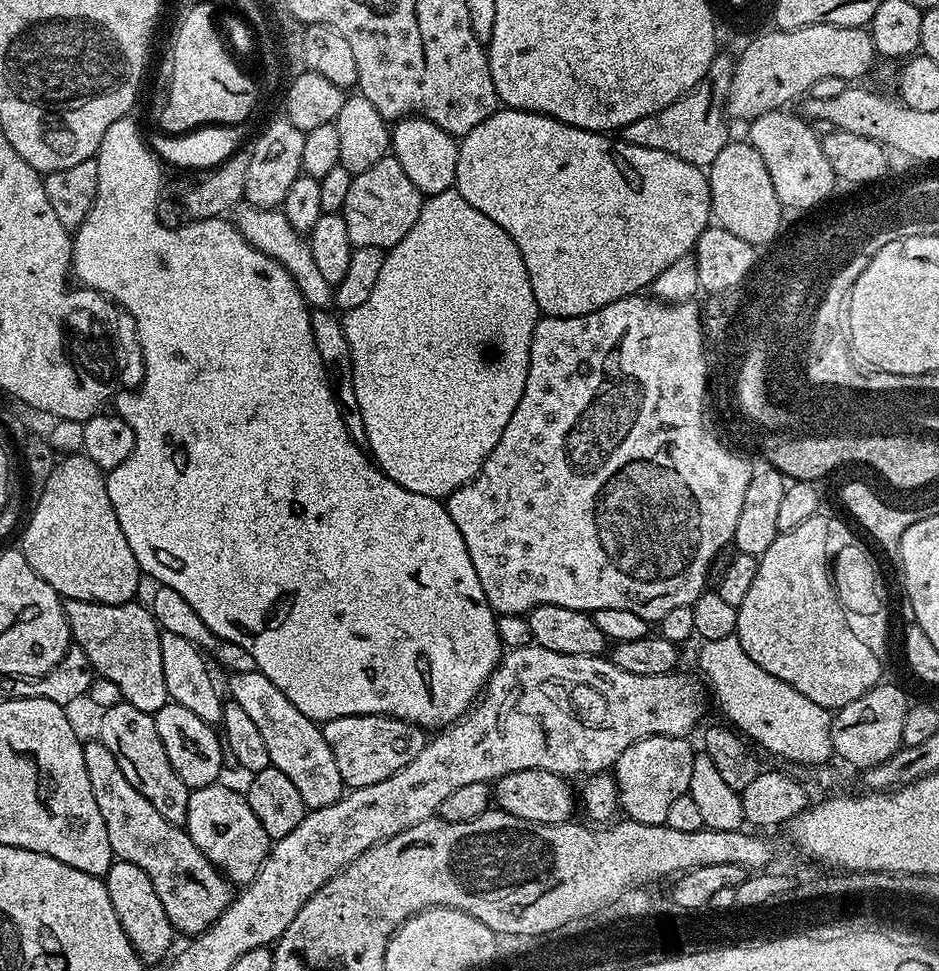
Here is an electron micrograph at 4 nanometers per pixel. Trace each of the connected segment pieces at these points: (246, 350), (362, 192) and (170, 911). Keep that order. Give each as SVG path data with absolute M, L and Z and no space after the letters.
M127 115L127 116L124 116L124 117L123 117L123 118L122 118L122 119L121 119L121 120L119 120L119 121L118 121L118 122L114 122L114 126L110 126L110 130L106 130L106 134L105 134L105 135L104 135L104 137L103 137L103 138L102 138L102 142L101 142L101 143L100 143L100 151L99 151L99 152L97 152L97 153L96 153L96 155L95 155L95 157L94 157L94 159L95 159L95 162L96 162L96 165L97 165L97 166L98 166L98 178L97 178L97 179L96 179L96 197L95 197L95 198L94 198L94 206L90 206L90 214L86 214L86 222L82 222L82 226L81 226L81 227L80 227L80 228L77 228L77 229L75 229L75 232L74 232L74 235L73 235L73 236L72 236L72 270L71 270L71 275L72 275L72 276L73 276L73 277L75 277L75 279L76 279L76 276L77 276L77 278L78 278L78 279L80 279L80 280L77 280L77 281L79 281L79 283L80 283L80 284L81 284L81 285L83 285L83 287L85 287L85 288L95 288L95 289L96 289L96 291L97 291L97 292L99 292L99 293L101 293L101 294L103 294L103 295L104 295L104 296L105 296L105 297L107 297L107 299L108 299L108 300L109 300L109 301L112 301L112 300L117 300L117 302L118 302L118 303L120 303L120 304L121 304L121 306L122 306L122 307L124 307L124 308L125 308L125 310L126 310L126 311L128 311L128 312L129 312L129 314L130 314L130 315L132 315L132 320L133 320L133 322L134 322L134 323L136 323L136 340L137 340L137 342L138 342L138 343L140 343L140 352L141 352L141 354L142 354L142 355L144 355L144 381L142 381L142 382L141 382L141 384L140 384L140 389L138 389L138 390L137 390L137 392L120 392L120 391L117 391L117 392L116 392L116 393L115 393L115 396L114 396L114 404L115 404L115 400L116 400L116 408L115 408L115 407L114 407L114 412L115 412L115 415L117 415L117 416L121 416L121 417L122 417L122 418L123 418L123 420L125 420L125 421L126 421L126 422L130 422L130 430L134 430L134 450L130 450L130 458L126 458L126 462L122 462L122 466L118 466L118 467L117 467L117 468L113 468L113 469L111 469L111 471L109 471L109 472L108 472L108 473L107 473L107 476L106 476L106 479L107 479L107 481L108 481L108 493L109 493L109 494L110 494L110 506L114 506L114 510L115 510L115 511L116 511L116 513L117 513L117 514L118 514L118 522L119 522L119 523L120 523L120 525L121 525L121 526L122 526L122 534L126 534L126 542L130 542L130 550L134 550L134 558L135 558L135 559L136 559L136 561L137 561L137 562L138 562L138 566L139 566L139 567L140 567L140 570L141 570L141 573L143 573L143 575L144 575L144 576L145 576L145 577L148 577L148 576L153 576L153 578L154 578L154 579L156 579L156 581L155 581L155 583L156 583L156 584L157 584L157 585L164 585L164 586L166 586L166 587L170 587L170 589L171 589L171 590L176 590L176 591L177 591L177 592L178 592L178 594L180 594L180 595L181 595L181 596L182 596L182 598L184 598L184 599L185 599L185 600L186 600L186 602L188 602L188 603L189 603L189 604L190 604L190 606L192 606L192 607L193 607L193 608L194 608L194 611L195 611L195 613L196 613L196 614L198 614L198 616L199 616L199 617L200 617L200 618L202 618L202 621L204 621L204 623L205 623L205 624L206 624L206 626L208 626L208 627L209 627L209 628L210 628L210 630L212 630L212 631L213 631L213 634L215 634L215 635L216 635L216 637L219 637L219 639L220 639L220 640L221 640L221 641L228 641L228 642L230 642L230 643L234 643L234 644L237 644L237 645L238 645L238 646L240 646L240 647L242 647L242 648L243 648L243 650L246 650L246 651L247 651L247 653L249 653L249 654L250 654L250 655L251 655L251 657L253 657L253 658L254 658L254 662L255 662L255 663L256 663L256 671L258 671L258 672L261 672L261 674L263 674L263 675L265 675L265 676L266 676L266 678L268 678L268 679L269 679L269 680L270 680L270 682L272 682L272 683L273 683L273 684L274 684L274 686L276 686L276 687L277 687L277 688L278 688L278 689L280 689L280 690L282 690L282 693L283 693L283 694L285 694L285 696L286 696L286 698L288 698L288 699L289 699L289 700L290 700L290 702L292 702L292 703L293 703L293 704L294 704L294 706L296 706L296 707L297 707L297 708L298 708L298 710L300 710L300 711L301 711L301 712L302 712L302 714L304 714L304 715L305 715L305 716L306 716L306 718L308 718L308 719L310 719L310 720L313 720L313 721L315 721L315 722L323 722L323 721L326 721L326 720L333 720L333 719L334 719L334 718L346 718L346 717L347 717L347 716L393 716L393 717L394 717L394 718L398 718L398 719L399 719L399 720L409 720L409 721L410 721L410 722L411 722L411 724L419 724L419 725L420 725L420 727L421 727L421 728L423 728L423 729L425 729L425 730L431 730L431 728L436 728L436 729L432 729L432 730L443 730L443 729L445 729L445 728L447 728L447 727L448 727L448 725L449 725L449 724L454 724L454 723L456 723L456 721L457 721L457 720L460 720L460 719L462 719L462 717L464 717L464 716L465 716L465 714L466 714L466 713L468 713L468 709L469 709L469 708L471 708L471 707L472 707L472 705L473 705L473 704L475 704L475 703L476 703L476 701L477 701L477 700L479 700L479 699L481 699L481 696L482 696L482 693L483 693L483 691L484 691L484 689L485 689L485 688L487 688L487 687L488 687L488 680L489 680L489 679L490 679L490 677L491 677L491 676L492 676L492 671L493 671L493 670L494 670L494 669L495 669L495 668L496 668L496 665L497 665L497 664L499 664L499 662L500 662L500 658L501 658L501 655L502 655L502 645L501 645L501 643L500 643L500 639L499 639L499 638L498 638L498 626L497 626L497 625L496 625L496 622L497 622L497 619L498 619L498 616L497 616L497 613L495 613L495 612L493 612L493 611L492 611L492 607L491 607L491 606L489 606L489 605L488 605L488 599L487 599L487 598L486 598L486 594L485 594L485 593L484 593L484 591L483 591L483 590L482 590L482 582L478 582L478 574L474 574L474 566L473 566L473 565L472 565L472 563L471 563L471 562L470 562L470 554L469 554L469 553L468 553L468 551L467 551L467 550L466 550L466 542L462 542L462 534L461 534L461 533L460 533L460 531L459 531L459 530L458 530L458 526L454 526L454 518L450 518L450 514L449 514L449 513L448 513L448 509L447 509L447 507L445 507L445 505L444 505L444 504L443 504L443 503L441 503L441 501L440 501L440 500L439 500L439 499L437 499L437 497L434 497L434 496L427 496L427 495L426 495L426 494L414 494L414 490L406 490L406 489L405 489L405 488L403 488L403 487L402 487L402 486L398 486L398 482L394 482L394 481L393 481L393 480L392 480L392 479L390 479L390 477L389 477L389 476L387 476L387 475L386 475L386 473L384 473L384 472L382 472L382 471L380 471L380 469L379 469L379 468L377 468L377 467L376 467L376 465L375 465L375 463L373 463L373 461L372 461L372 460L371 460L371 459L370 459L370 456L369 456L369 453L368 453L368 452L367 452L367 451L365 451L365 449L364 449L364 448L363 448L363 447L361 447L361 445L358 445L358 444L356 444L356 443L354 443L354 441L352 441L352 435L351 435L351 434L350 434L350 433L348 433L348 431L347 431L347 430L346 430L346 426L345 426L345 425L344 425L344 423L343 423L343 422L342 422L342 418L341 418L341 417L340 417L340 403L339 403L339 402L337 402L337 400L336 400L336 396L335 396L335 395L334 395L334 393L332 393L332 391L331 391L331 390L330 390L330 386L329 386L329 385L328 385L328 371L326 371L326 369L325 369L325 368L324 368L324 363L323 363L323 362L322 362L322 354L318 354L318 346L314 346L314 334L313 334L313 333L312 333L312 315L311 315L311 313L310 313L310 307L309 307L309 304L308 304L308 303L307 303L307 301L305 301L305 300L304 300L304 298L303 298L303 295L302 295L302 293L300 293L300 290L299 290L299 288L298 288L298 286L297 286L297 285L296 285L296 280L295 280L295 278L294 278L294 277L292 277L292 276L291 276L291 275L290 275L290 273L288 273L288 272L287 272L287 270L286 270L286 269L285 269L285 268L284 268L284 267L283 267L283 265L281 265L281 264L280 264L280 263L279 263L279 262L278 262L278 261L276 261L276 260L275 260L275 259L274 259L274 258L272 258L272 257L268 257L268 256L267 256L267 255L266 255L266 254L264 254L264 253L263 253L263 252L262 252L262 251L261 251L261 250L258 250L258 249L255 249L255 248L254 248L254 246L252 246L252 245L251 245L251 244L250 244L250 242L248 242L248 241L247 241L247 240L246 240L246 238L244 238L244 237L243 237L243 236L242 236L242 234L241 234L241 233L240 233L240 232L239 232L239 230L237 230L237 228L236 228L236 226L235 226L235 224L233 224L233 223L232 223L232 221L231 221L231 219L228 219L228 218L221 218L221 217L218 217L218 216L215 216L215 217L214 217L214 218L210 218L210 219L209 219L209 220L193 220L193 221L191 221L191 222L184 222L184 225L182 225L182 226L181 226L181 228L163 228L163 226L162 226L162 225L160 225L160 220L159 220L159 218L158 218L158 217L156 217L156 195L158 195L158 194L159 194L159 192L160 192L160 167L162 167L162 164L161 164L161 161L160 161L160 160L159 160L159 159L157 159L157 157L156 157L156 156L155 156L155 155L154 155L154 153L153 153L153 151L152 151L152 150L151 150L151 149L150 149L150 147L149 147L149 145L148 145L148 144L147 144L147 143L146 143L146 140L145 140L145 137L144 137L144 136L143 136L143 138L142 138L142 137L140 137L140 128L139 128L139 126L138 126L138 125L136 125L136 124L135 124L135 122L134 122L134 121L132 121L132 119L133 119L133 117L132 117L132 116L131 116L131 115Z
M389 154L383 156L370 170L362 170L353 175L350 182L350 194L346 194L346 202L342 215L346 222L346 231L350 233L353 246L378 246L382 249L393 248L402 238L410 234L410 226L418 222L422 193L410 182L406 170Z
M101 740L86 741L83 746L90 790L94 790L94 802L98 802L102 822L106 822L113 857L142 866L150 882L154 882L154 891L158 893L162 910L166 910L166 918L170 918L173 929L177 933L185 932L188 938L199 936L231 906L233 885L208 861L206 854L194 846L181 825L166 822L166 818L162 818L162 814L158 814L158 810L130 786L118 762L114 762L114 754L106 750Z

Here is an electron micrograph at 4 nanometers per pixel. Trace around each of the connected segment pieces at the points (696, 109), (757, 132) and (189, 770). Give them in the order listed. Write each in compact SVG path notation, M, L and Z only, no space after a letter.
M717 55L705 79L699 80L684 96L670 102L670 106L627 124L622 129L622 138L628 144L642 146L646 150L662 150L674 158L682 158L682 162L690 162L696 168L707 169L730 143L726 105L735 69L736 62L731 55Z
M788 110L767 112L747 125L747 143L762 154L770 182L774 182L774 194L785 209L812 208L831 194L838 178L820 145L821 137L815 127L803 115L791 116Z
M171 702L163 704L154 713L158 726L158 738L162 738L162 750L166 750L166 758L170 758L170 766L174 766L174 774L182 778L182 782L190 790L210 786L221 779L220 771L226 761L226 748L213 725L202 722L198 714L186 710L186 706L178 706Z

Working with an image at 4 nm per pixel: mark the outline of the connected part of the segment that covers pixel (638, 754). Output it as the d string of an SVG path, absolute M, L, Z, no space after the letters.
M651 736L622 750L614 765L614 779L620 792L619 807L627 819L643 824L666 824L666 813L670 811L670 805L678 798L688 795L690 770L694 770L694 758L697 755L690 741L683 736Z

